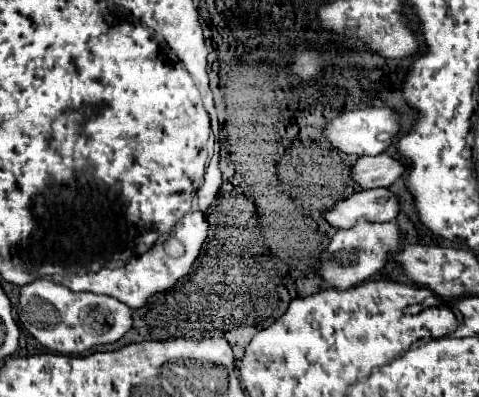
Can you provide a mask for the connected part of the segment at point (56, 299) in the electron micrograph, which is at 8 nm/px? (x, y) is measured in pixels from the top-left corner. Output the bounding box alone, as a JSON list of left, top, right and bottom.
[17,278,133,354]

